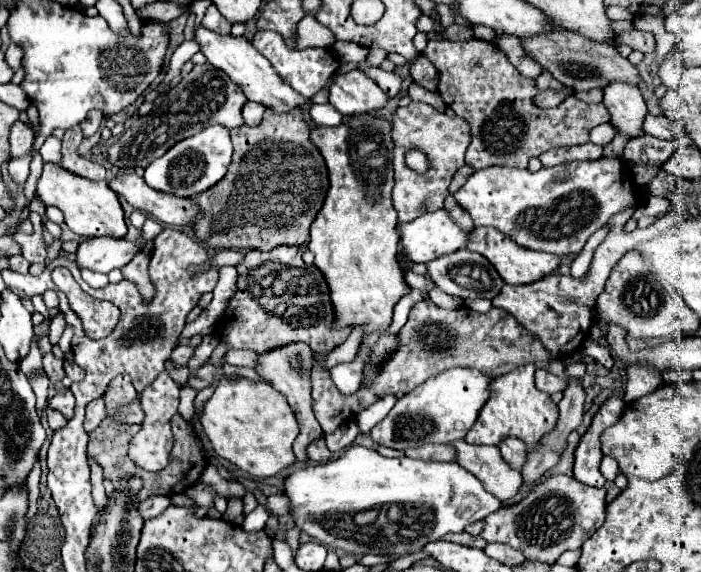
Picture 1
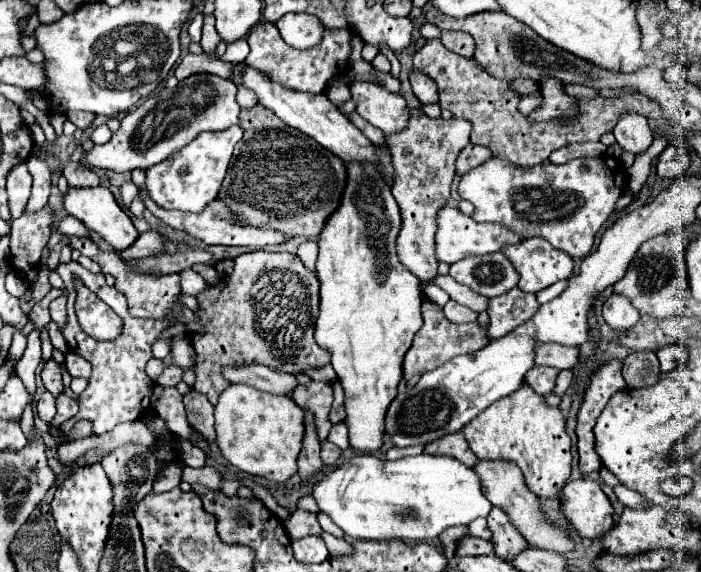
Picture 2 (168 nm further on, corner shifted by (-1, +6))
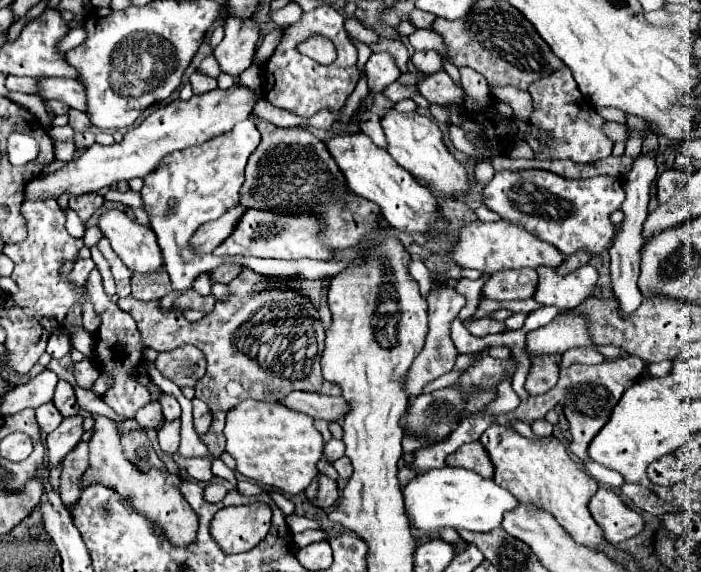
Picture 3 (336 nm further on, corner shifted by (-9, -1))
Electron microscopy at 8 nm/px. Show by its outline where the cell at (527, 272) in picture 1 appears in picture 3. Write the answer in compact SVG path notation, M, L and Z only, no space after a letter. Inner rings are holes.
M583 265L567 275L557 273L553 267L539 267L539 283L533 299L541 305L557 305L559 309L577 307L583 299L593 295L597 271L593 265Z

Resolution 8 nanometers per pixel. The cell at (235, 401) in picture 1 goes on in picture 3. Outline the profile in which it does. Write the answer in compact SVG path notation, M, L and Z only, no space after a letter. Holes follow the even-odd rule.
M245 399L227 413L225 451L237 461L237 471L261 485L275 487L285 495L301 493L317 477L317 461L323 453L323 437L305 413L289 411L281 403Z

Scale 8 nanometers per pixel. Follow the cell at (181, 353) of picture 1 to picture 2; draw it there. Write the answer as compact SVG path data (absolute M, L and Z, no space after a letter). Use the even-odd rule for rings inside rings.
M167 366L163 370L163 374L155 380L155 384L161 384L161 386L175 386L183 376L183 370L177 368L177 366Z

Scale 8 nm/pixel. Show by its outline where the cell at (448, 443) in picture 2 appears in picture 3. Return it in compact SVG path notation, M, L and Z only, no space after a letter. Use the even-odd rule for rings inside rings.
M473 441L473 443L465 443L461 445L455 453L451 453L447 459L445 459L447 465L451 467L463 467L463 469L471 469L487 479L493 477L493 465L489 461L489 455L487 451L483 449L483 445L479 441Z

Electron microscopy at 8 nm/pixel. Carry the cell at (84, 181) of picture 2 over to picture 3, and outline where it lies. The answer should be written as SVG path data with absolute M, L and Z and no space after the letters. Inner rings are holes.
M87 193L87 195L77 195L77 197L69 197L69 207L77 211L77 215L81 217L81 221L85 223L93 211L97 207L103 205L103 195L101 193Z

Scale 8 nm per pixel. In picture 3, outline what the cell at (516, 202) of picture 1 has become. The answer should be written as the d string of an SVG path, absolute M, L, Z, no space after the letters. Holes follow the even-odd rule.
M529 169L529 171L499 171L493 175L493 179L483 187L483 205L491 211L495 211L501 219L521 225L535 237L551 243L557 247L565 257L577 253L577 251L587 251L591 257L601 255L611 247L613 235L615 235L615 225L611 223L611 213L621 207L625 201L625 191L623 191L623 181L619 177L611 175L599 175L599 177L589 177L589 179L565 179L561 175L555 175L551 171L541 171L541 169Z

